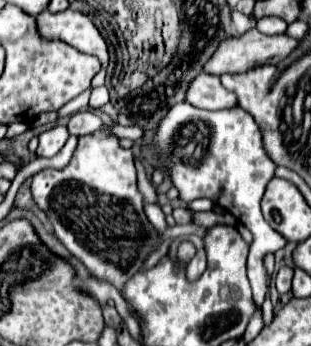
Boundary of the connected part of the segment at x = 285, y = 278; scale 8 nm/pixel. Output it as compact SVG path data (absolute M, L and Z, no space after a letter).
M283 266L275 276L275 286L277 286L279 294L285 294L285 292L291 290L291 280L293 280L293 268L291 266Z

